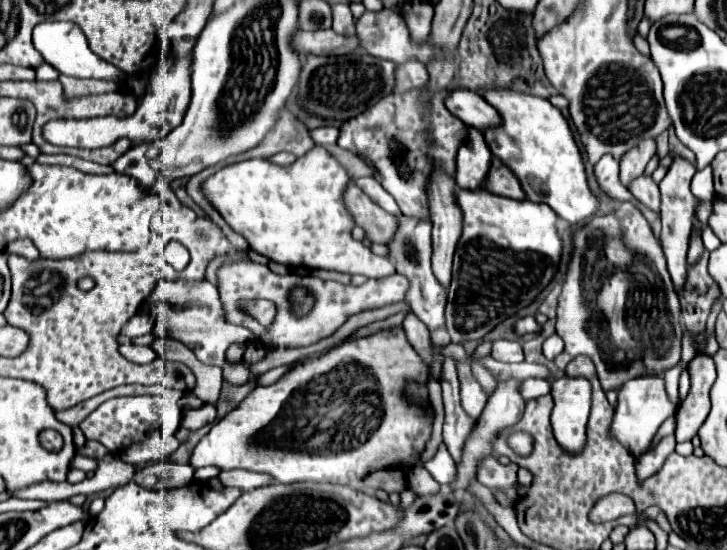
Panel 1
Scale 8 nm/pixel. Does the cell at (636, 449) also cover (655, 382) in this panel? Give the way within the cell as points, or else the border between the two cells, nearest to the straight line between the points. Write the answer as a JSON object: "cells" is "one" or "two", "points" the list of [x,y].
{"cells":"one","points":[[632,441],[657,409]]}

